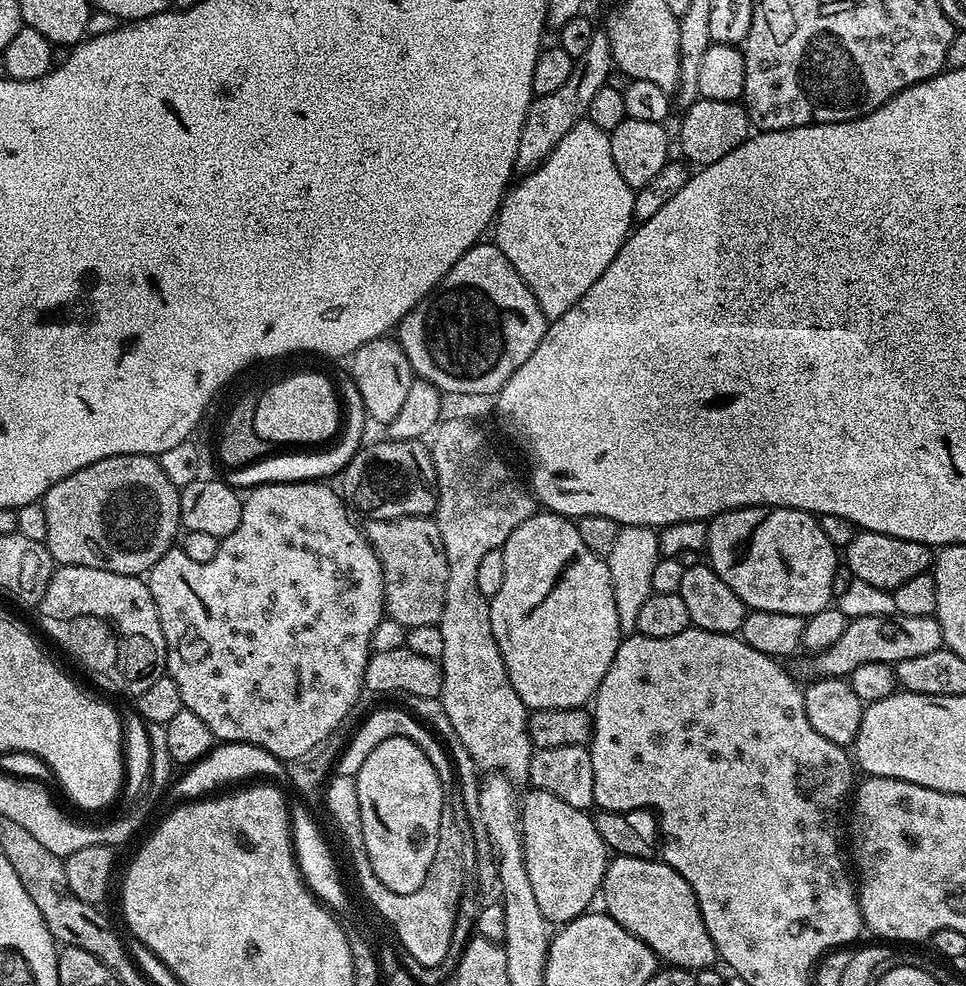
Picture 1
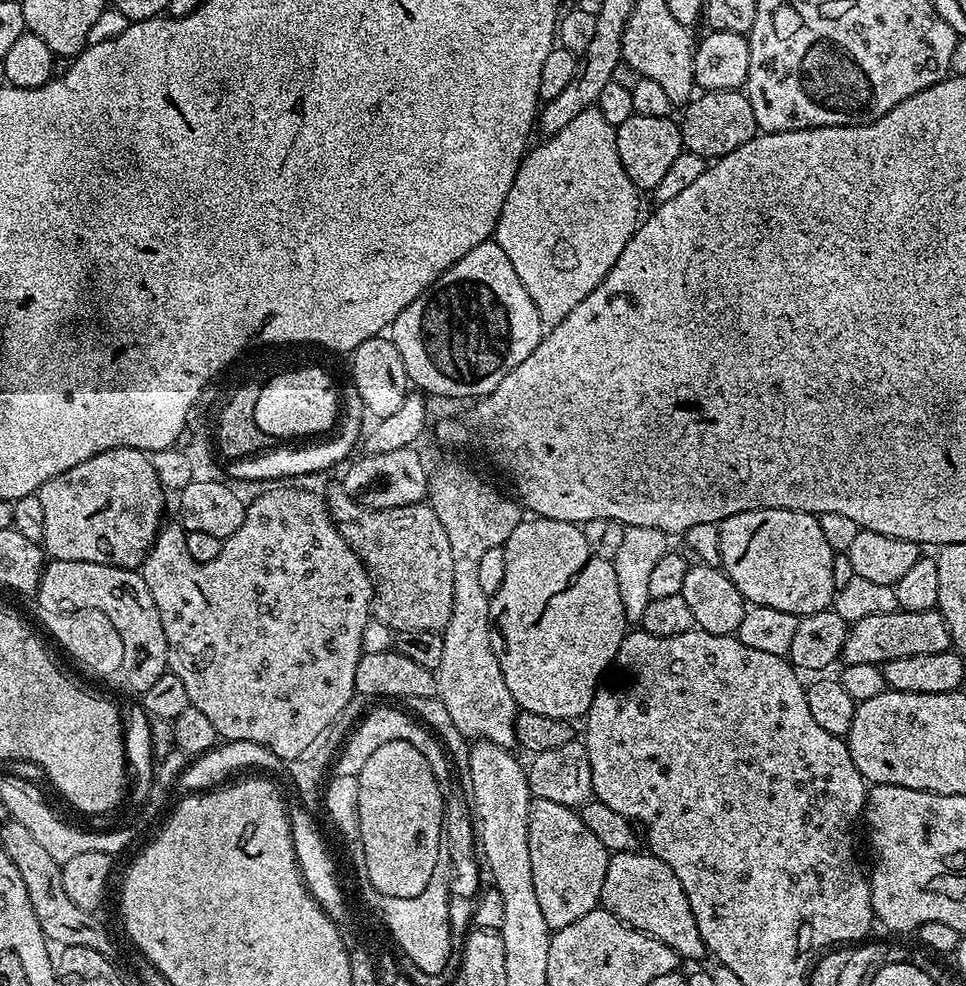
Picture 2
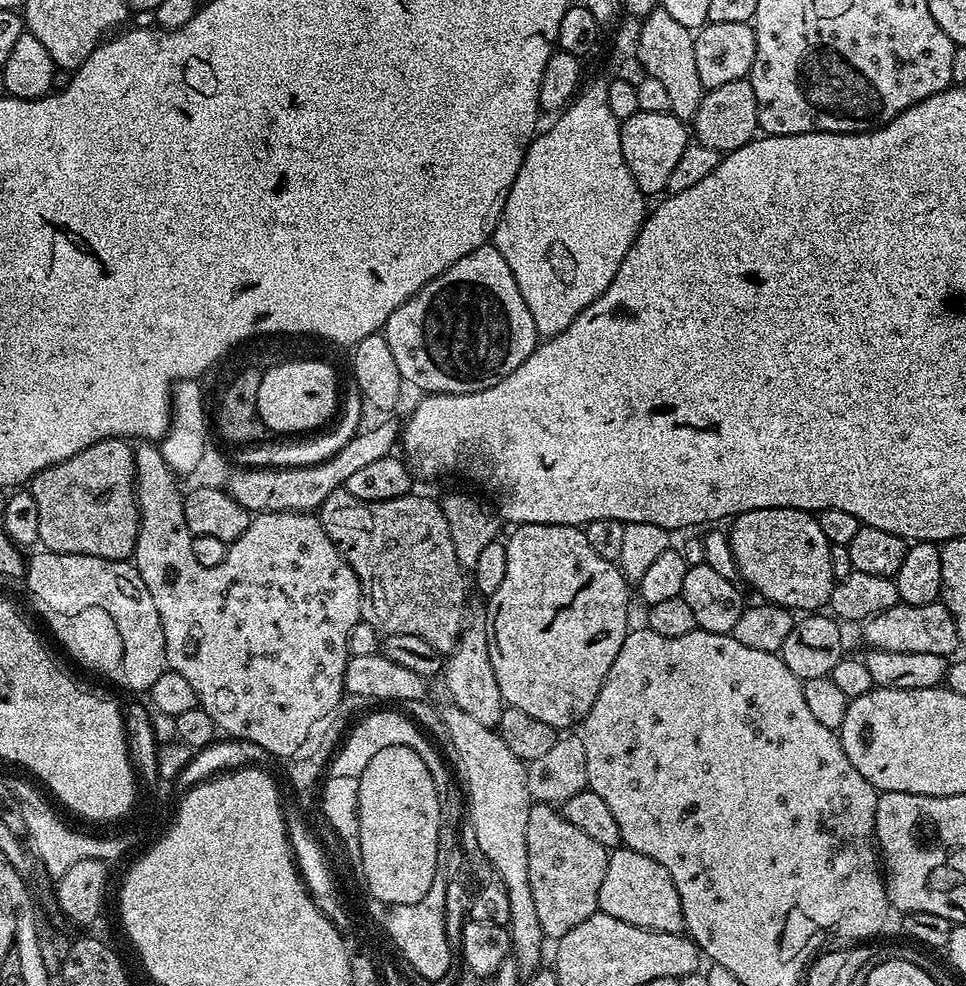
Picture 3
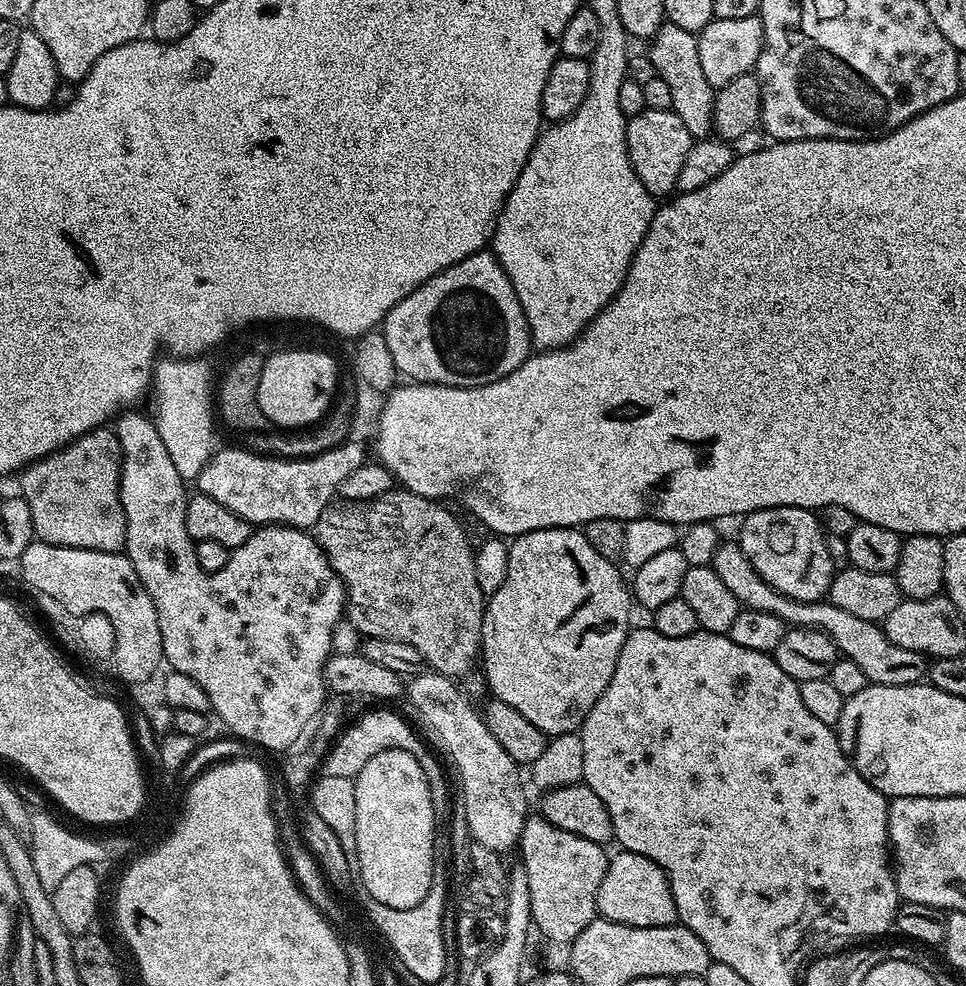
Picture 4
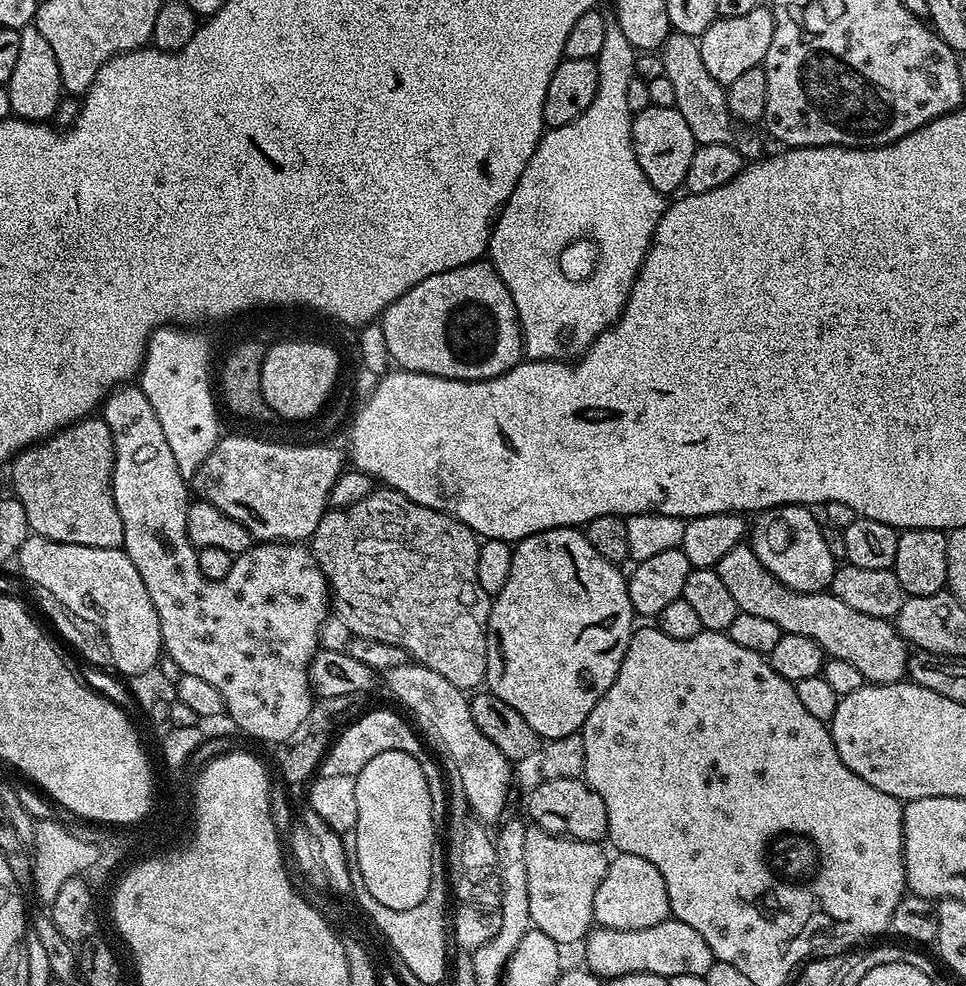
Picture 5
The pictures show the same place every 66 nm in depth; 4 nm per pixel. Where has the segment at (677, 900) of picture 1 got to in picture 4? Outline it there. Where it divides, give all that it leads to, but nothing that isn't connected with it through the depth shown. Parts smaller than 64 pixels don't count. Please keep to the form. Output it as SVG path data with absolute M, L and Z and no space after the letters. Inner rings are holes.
M623 850L617 851L617 856L613 855L609 859L606 866L606 878L602 878L602 886L598 886L598 898L596 899L596 911L605 920L613 920L619 924L625 924L626 926L634 926L635 928L653 928L654 926L666 926L667 924L677 923L678 917L676 914L676 907L674 906L674 894L670 890L670 882L668 876L665 874L663 868L660 868L651 860L646 858L642 854L637 852L626 852Z

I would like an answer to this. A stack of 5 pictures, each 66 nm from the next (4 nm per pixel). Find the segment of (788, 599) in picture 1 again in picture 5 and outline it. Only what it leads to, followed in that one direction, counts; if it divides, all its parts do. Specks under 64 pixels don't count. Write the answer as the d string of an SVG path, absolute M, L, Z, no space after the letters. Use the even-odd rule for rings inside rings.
M784 504L781 508L767 509L755 517L750 524L750 547L758 554L758 562L778 578L790 590L799 592L827 592L838 561L830 556L829 547L822 538L823 527L811 507Z

